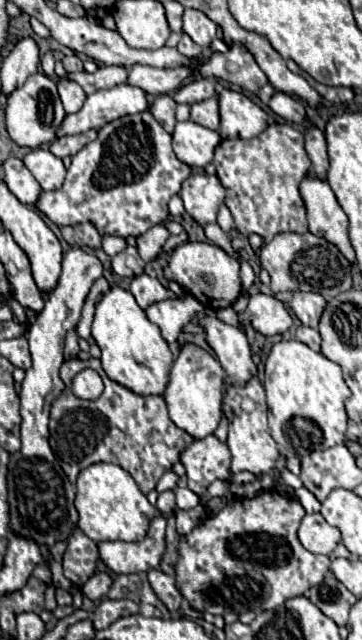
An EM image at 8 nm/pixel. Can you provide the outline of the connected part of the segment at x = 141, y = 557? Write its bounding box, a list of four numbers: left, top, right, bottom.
[99,518,165,574]

